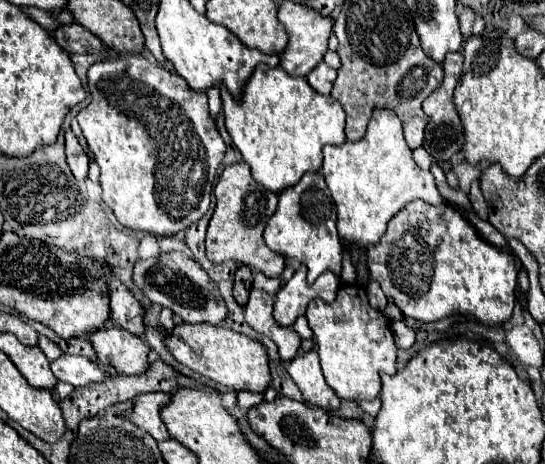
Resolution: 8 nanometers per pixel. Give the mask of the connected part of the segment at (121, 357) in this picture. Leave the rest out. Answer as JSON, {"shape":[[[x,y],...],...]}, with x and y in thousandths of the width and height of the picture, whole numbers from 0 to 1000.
{"shape":[[[191,703],[165,724],[169,746],[180,763],[183,789],[209,789],[217,806],[246,810],[272,793],[275,746],[250,720],[220,703]]]}

